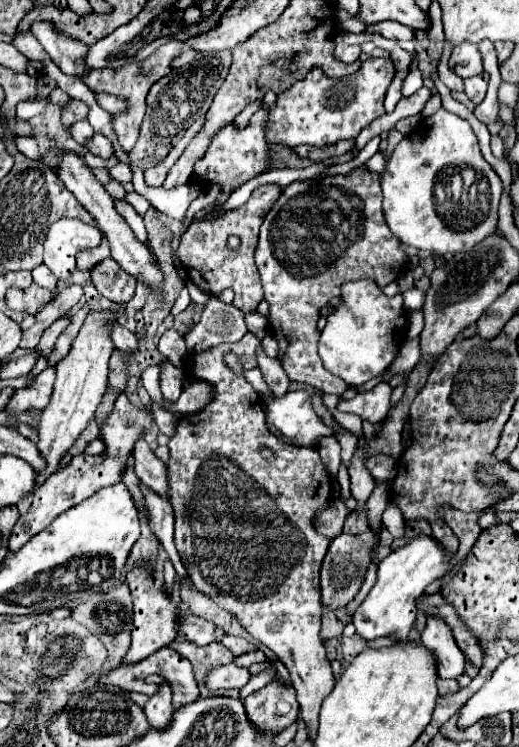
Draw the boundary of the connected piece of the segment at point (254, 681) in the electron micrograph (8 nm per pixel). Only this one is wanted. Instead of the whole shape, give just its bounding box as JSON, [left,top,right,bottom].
[240,663,276,701]

